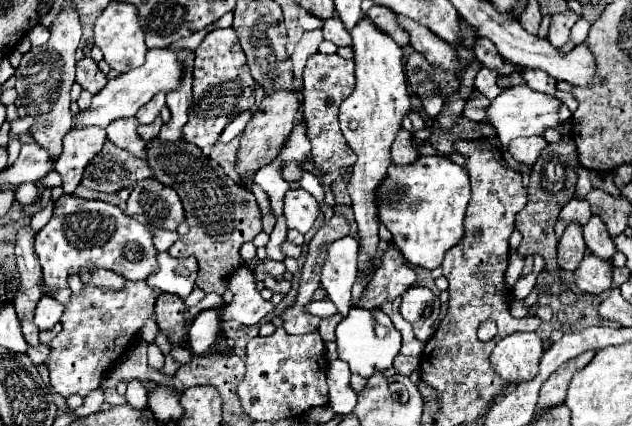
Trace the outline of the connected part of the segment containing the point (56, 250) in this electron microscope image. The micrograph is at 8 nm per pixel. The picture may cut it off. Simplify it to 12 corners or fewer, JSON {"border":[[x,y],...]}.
{"border":[[61,195],[35,235],[45,287],[81,269],[129,281],[157,267],[117,205]]}

